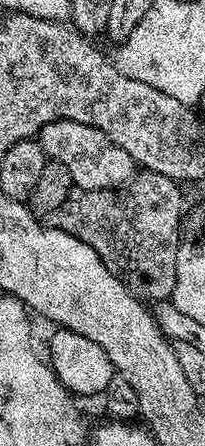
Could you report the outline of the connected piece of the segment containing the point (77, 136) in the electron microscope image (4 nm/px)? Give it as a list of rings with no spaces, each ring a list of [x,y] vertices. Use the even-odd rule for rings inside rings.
[[[53,121],[48,123],[36,140],[49,160],[64,163],[68,175],[72,175],[75,186],[80,189],[121,189],[130,184],[136,176],[136,163],[124,147],[112,143],[104,131],[88,127],[88,123],[75,121]]]

